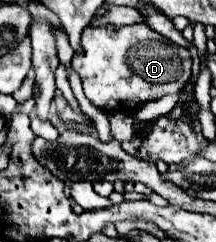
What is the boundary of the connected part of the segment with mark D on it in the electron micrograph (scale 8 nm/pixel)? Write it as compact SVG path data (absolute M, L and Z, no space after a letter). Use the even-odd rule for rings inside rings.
M146 24L86 26L80 40L82 52L72 58L72 70L80 76L86 98L104 112L132 112L142 102L180 92L192 76L190 52L168 40L154 42L161 39L162 36Z

